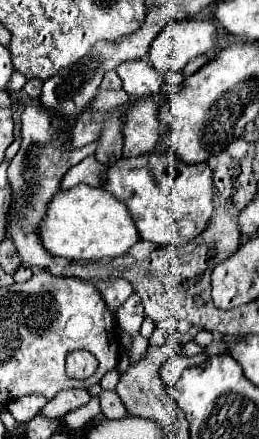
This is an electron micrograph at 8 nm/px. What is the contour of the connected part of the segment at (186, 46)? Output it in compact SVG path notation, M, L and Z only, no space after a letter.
M179 20L167 24L151 44L151 66L157 72L183 70L189 60L215 48L217 28L205 20Z

